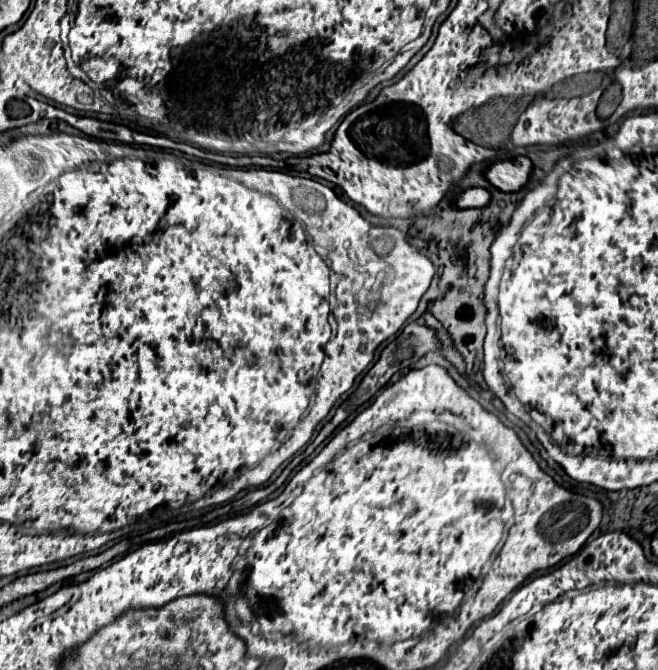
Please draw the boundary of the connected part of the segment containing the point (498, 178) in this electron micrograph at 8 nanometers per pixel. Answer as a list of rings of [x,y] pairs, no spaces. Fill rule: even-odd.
[[[509,159],[509,161],[499,161],[491,165],[487,171],[487,179],[501,191],[513,193],[519,191],[527,181],[533,171],[533,165],[529,159]]]

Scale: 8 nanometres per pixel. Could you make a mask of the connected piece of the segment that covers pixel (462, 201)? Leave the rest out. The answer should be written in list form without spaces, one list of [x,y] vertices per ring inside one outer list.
[[[471,187],[471,189],[465,189],[457,199],[457,207],[461,209],[467,209],[467,207],[487,207],[491,201],[491,193],[487,189],[481,189],[481,187]]]

